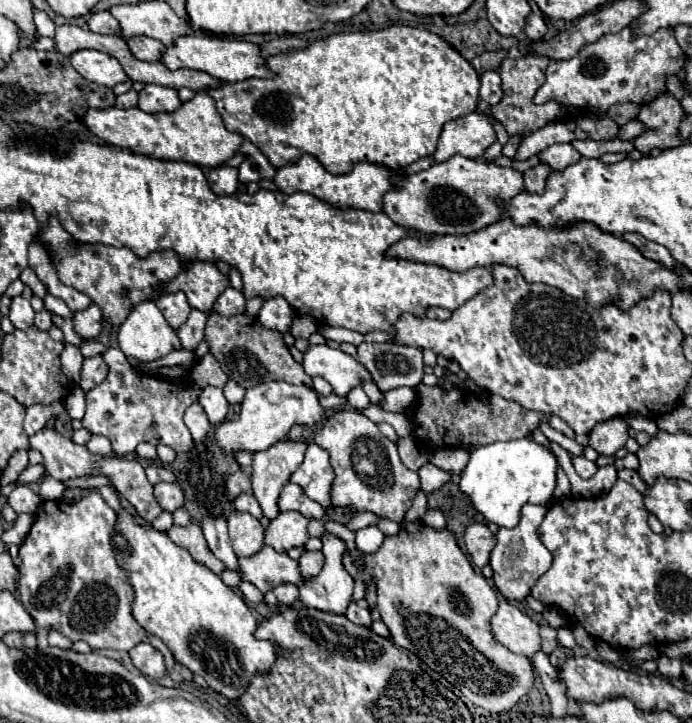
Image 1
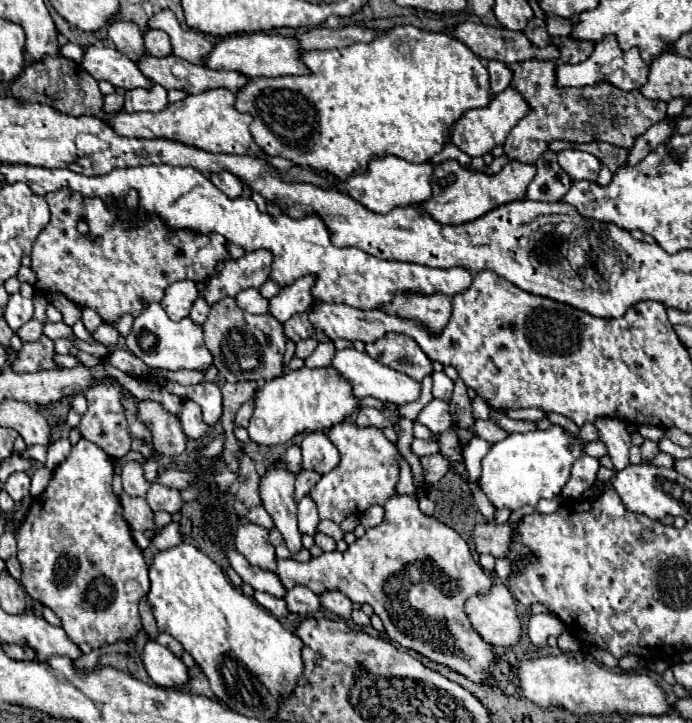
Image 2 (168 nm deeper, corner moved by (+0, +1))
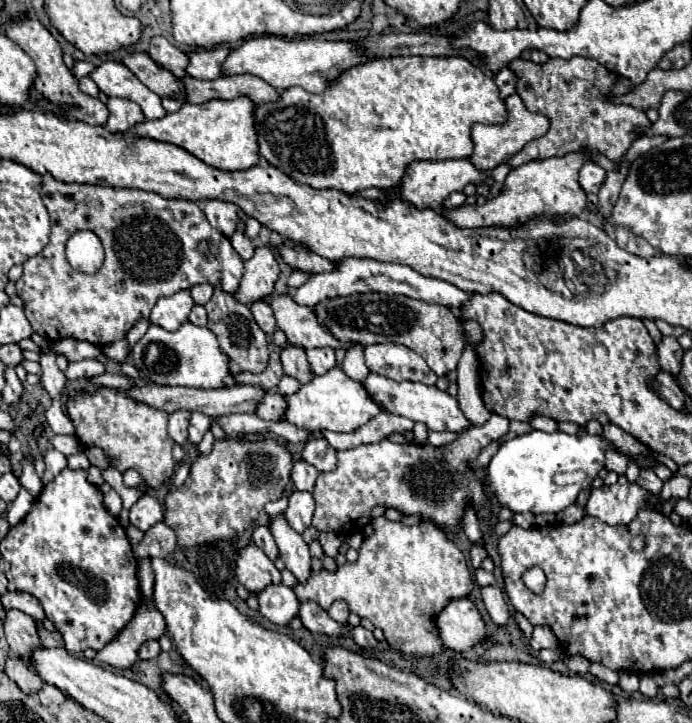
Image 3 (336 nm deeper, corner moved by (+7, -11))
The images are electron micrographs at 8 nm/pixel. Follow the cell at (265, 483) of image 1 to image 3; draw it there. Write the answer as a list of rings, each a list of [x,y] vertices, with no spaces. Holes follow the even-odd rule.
[[[277,516],[271,520],[271,534],[279,546],[279,554],[287,566],[299,580],[299,584],[305,584],[311,576],[311,554],[307,542],[301,538],[301,534],[293,532],[289,524],[285,524],[283,516]]]

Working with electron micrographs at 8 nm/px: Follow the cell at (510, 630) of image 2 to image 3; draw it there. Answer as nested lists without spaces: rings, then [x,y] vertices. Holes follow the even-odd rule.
[[[453,598],[435,616],[435,628],[443,646],[457,652],[473,648],[481,638],[487,638],[483,616],[469,598]]]

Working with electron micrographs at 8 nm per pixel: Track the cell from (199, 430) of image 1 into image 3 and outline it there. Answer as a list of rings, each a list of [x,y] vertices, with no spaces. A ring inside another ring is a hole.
[[[175,410],[169,414],[169,424],[167,424],[167,432],[169,436],[177,442],[177,444],[187,444],[187,428],[189,428],[189,410]]]

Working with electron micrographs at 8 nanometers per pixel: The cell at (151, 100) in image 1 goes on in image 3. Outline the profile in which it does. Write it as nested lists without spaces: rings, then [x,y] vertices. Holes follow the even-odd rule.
[[[109,98],[107,100],[107,108],[109,108],[109,120],[107,120],[105,128],[109,132],[127,132],[135,124],[145,120],[141,108],[135,102],[131,102],[131,100]]]

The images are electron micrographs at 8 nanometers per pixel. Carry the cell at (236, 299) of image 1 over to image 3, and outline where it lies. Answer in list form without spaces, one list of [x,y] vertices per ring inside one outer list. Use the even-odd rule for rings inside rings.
[[[257,300],[257,302],[251,304],[251,312],[253,312],[253,316],[255,316],[259,328],[261,328],[265,334],[271,336],[271,334],[277,330],[277,320],[275,320],[273,310],[269,308],[269,304]]]

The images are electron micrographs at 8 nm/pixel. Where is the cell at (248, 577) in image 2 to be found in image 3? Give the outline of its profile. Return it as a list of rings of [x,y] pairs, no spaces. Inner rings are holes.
[[[283,584],[269,586],[263,592],[255,594],[255,598],[259,600],[261,614],[269,618],[273,624],[287,626],[299,614],[301,602],[297,600],[293,588],[287,588]]]

